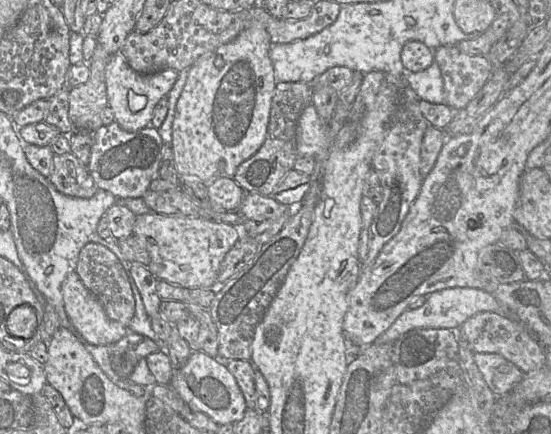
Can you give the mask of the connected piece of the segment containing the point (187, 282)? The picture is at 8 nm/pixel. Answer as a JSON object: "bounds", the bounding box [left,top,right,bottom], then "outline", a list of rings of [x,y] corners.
{"bounds":[133,212,242,288],"outline":[[[149,212],[136,217],[133,235],[147,250],[150,256],[147,268],[157,279],[184,288],[216,288],[220,264],[242,232],[235,225],[202,217]]]}

